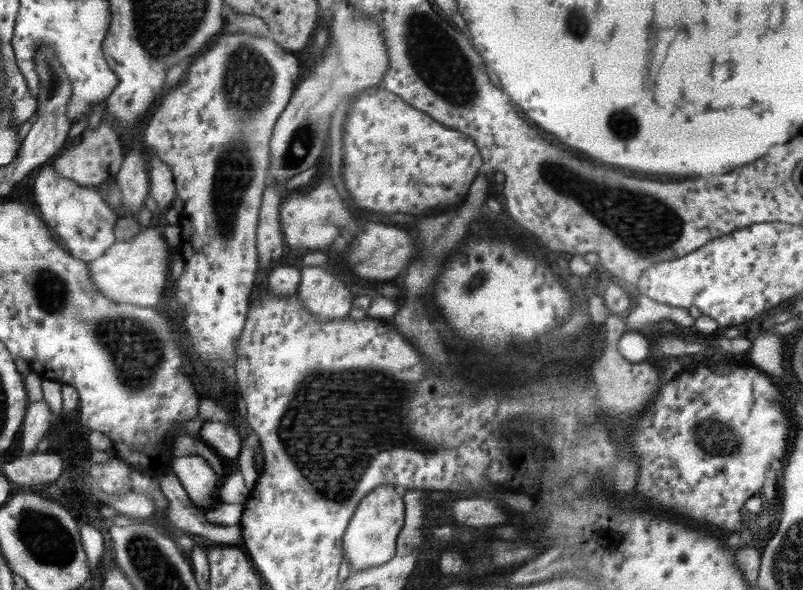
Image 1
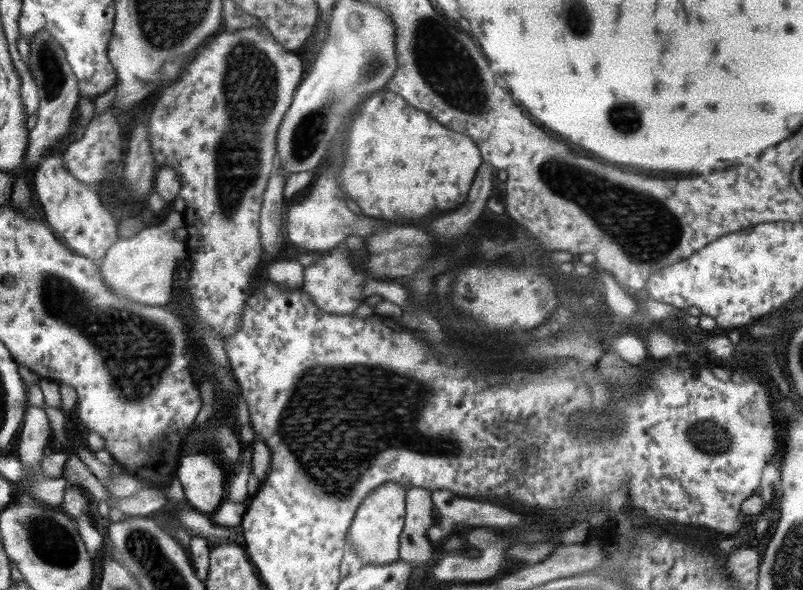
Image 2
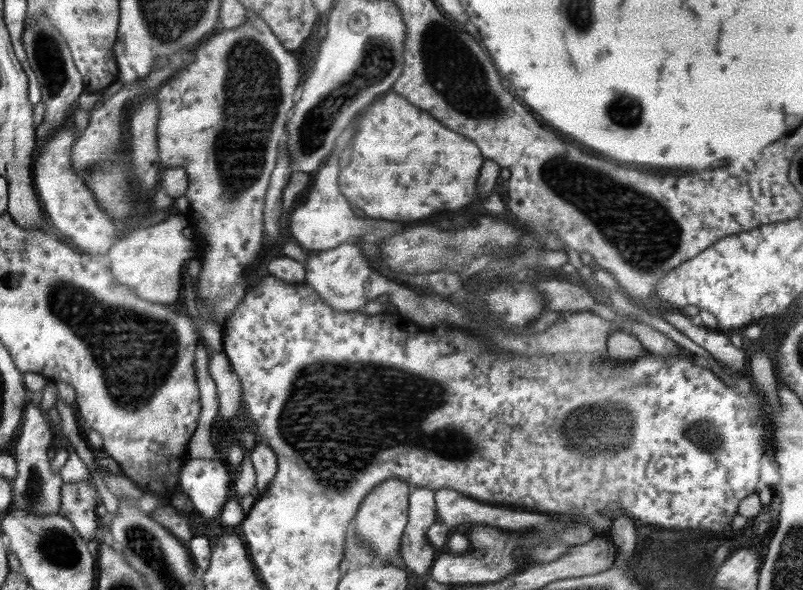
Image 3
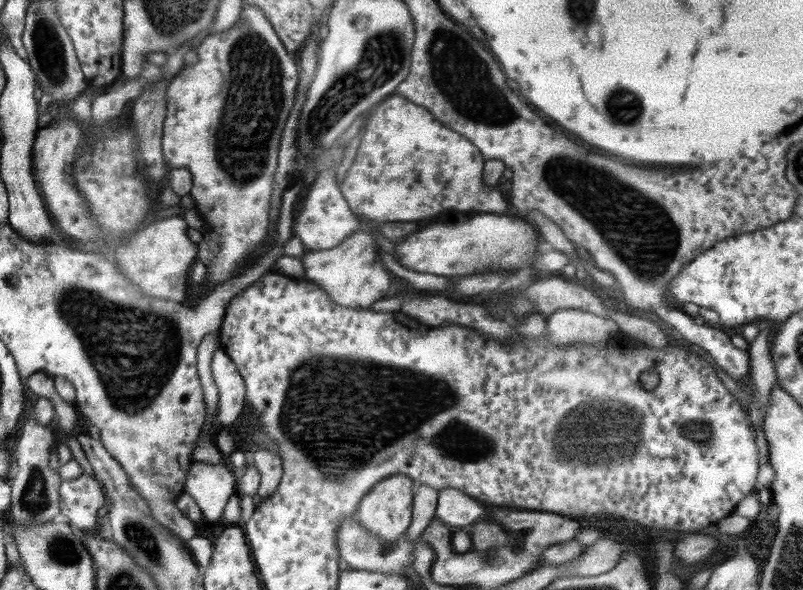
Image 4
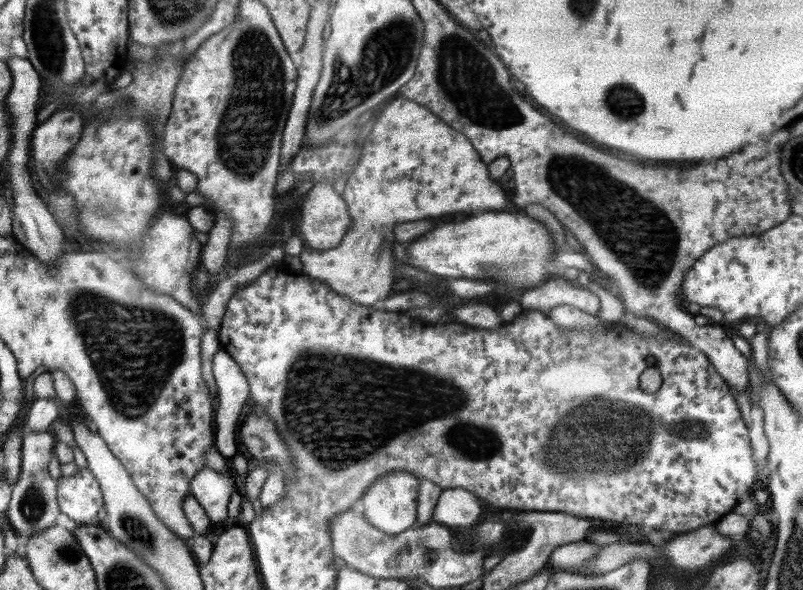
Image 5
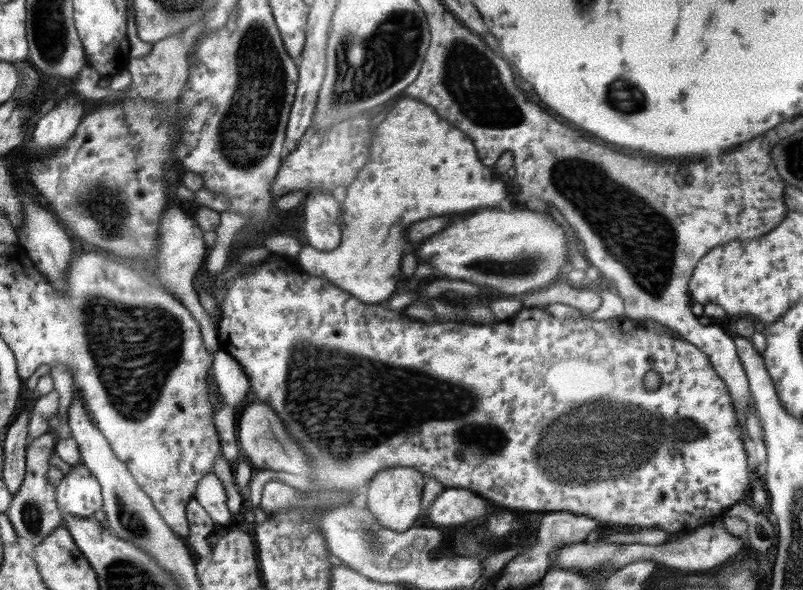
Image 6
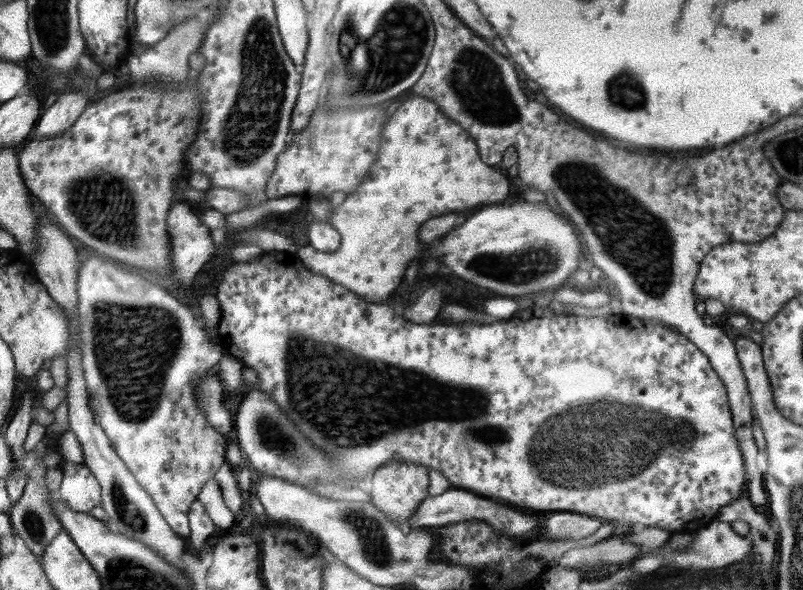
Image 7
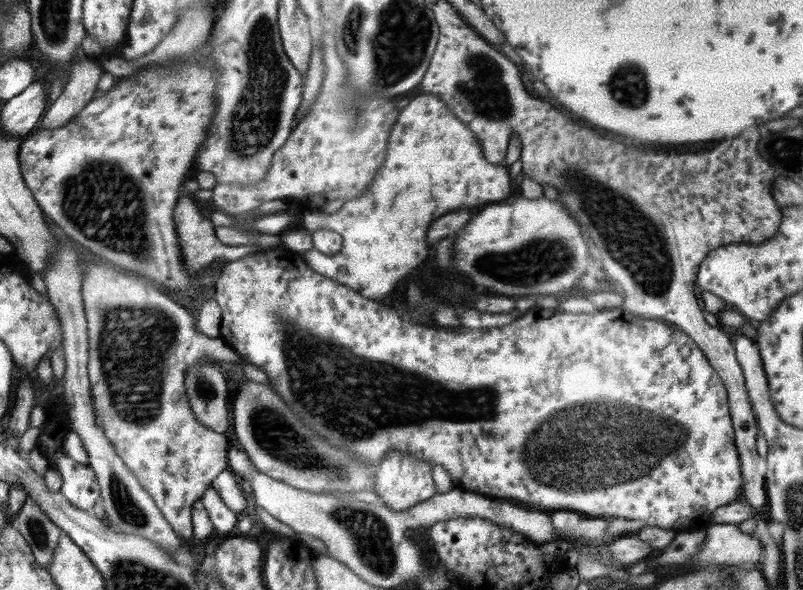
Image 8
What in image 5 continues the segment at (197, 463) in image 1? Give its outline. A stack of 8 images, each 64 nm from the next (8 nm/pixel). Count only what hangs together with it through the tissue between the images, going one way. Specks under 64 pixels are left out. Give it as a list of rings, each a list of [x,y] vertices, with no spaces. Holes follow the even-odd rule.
[[[205,466],[191,480],[190,495],[206,511],[212,524],[224,522],[228,518],[227,507],[232,492],[238,489],[232,473],[222,474]]]

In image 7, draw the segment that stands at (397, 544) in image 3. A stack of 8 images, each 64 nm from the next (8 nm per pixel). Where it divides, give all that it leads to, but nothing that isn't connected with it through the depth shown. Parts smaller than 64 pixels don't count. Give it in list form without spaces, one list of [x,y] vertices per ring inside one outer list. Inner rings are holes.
[[[393,460],[375,468],[368,474],[365,486],[368,495],[371,496],[370,502],[385,512],[387,517],[401,528],[403,533],[411,531],[407,520],[428,497],[428,487],[430,486],[428,471],[425,466],[419,464]]]

